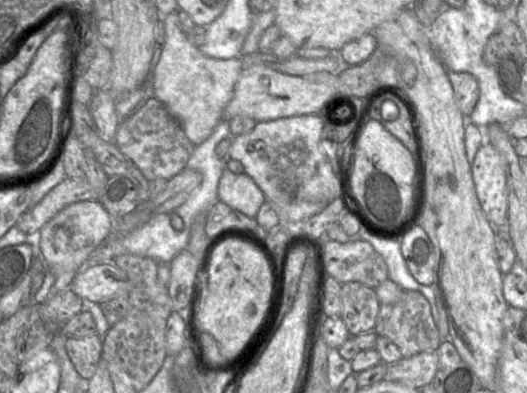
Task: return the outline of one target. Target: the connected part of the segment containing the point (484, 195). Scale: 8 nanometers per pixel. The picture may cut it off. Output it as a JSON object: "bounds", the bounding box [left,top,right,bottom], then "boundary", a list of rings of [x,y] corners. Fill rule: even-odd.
{"bounds":[471,142,508,227],"boundary":[[[489,142],[478,149],[471,171],[476,195],[487,220],[494,227],[506,224],[508,190],[504,163]]]}

